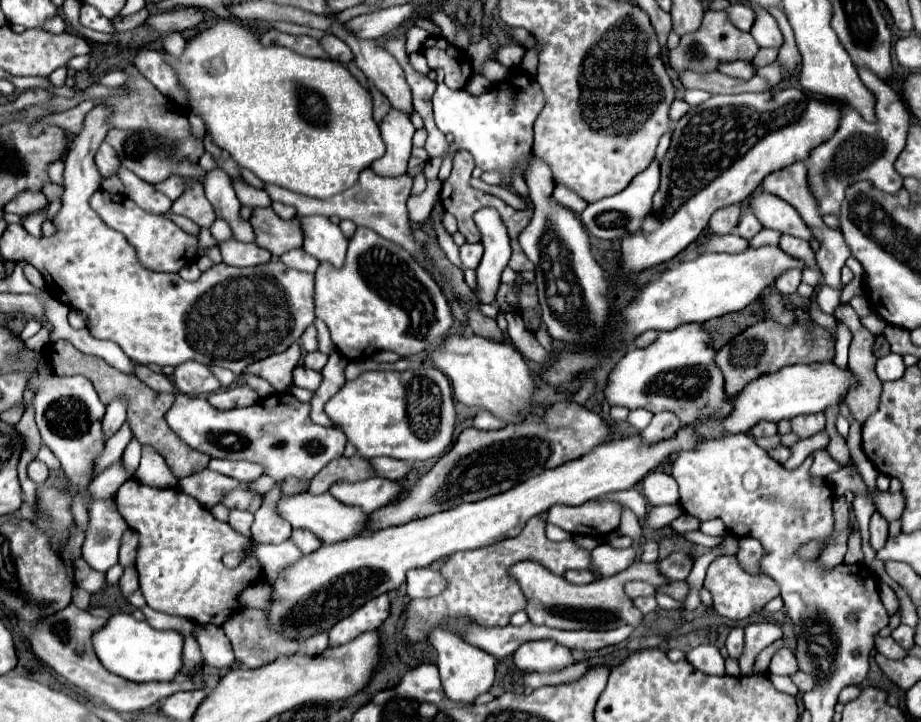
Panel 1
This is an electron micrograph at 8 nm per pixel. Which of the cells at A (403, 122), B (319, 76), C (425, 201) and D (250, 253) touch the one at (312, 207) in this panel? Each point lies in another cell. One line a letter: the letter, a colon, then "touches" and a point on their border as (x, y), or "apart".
A: touches (384, 175)
B: touches (315, 196)
C: touches (407, 208)
D: apart

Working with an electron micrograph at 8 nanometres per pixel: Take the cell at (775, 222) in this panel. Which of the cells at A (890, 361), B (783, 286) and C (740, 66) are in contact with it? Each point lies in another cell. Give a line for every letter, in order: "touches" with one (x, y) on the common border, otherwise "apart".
A: apart
B: apart
C: apart

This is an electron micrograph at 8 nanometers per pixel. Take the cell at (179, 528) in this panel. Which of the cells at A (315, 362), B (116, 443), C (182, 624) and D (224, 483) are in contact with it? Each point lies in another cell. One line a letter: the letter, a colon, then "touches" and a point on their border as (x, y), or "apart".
A: apart
B: apart
C: touches (171, 614)
D: touches (193, 497)

